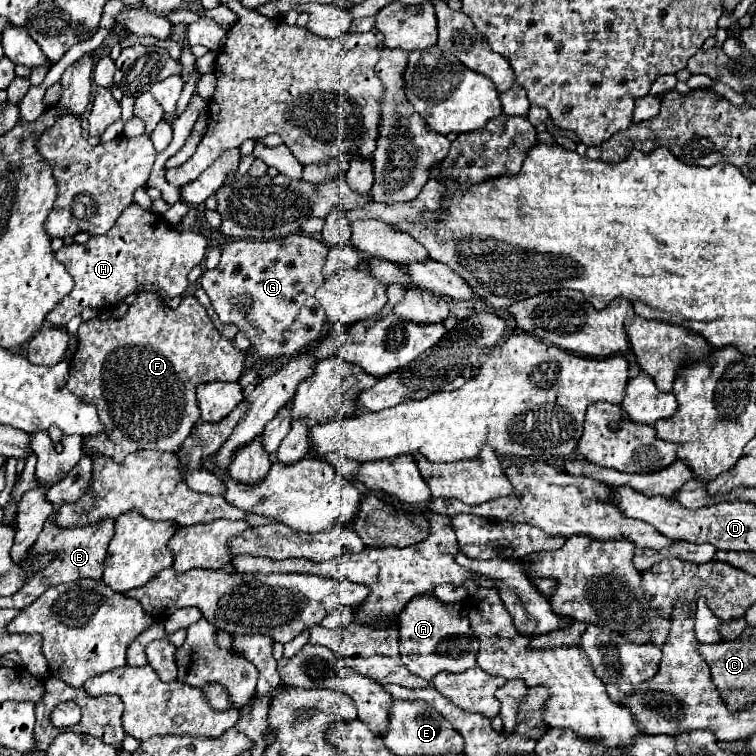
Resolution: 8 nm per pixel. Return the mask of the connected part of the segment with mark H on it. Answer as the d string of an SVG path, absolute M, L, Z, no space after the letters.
M129 204L115 226L103 236L91 236L85 244L69 244L55 252L55 258L73 276L73 290L47 314L53 326L65 326L73 316L79 316L85 308L109 312L123 298L137 292L139 286L155 286L167 298L181 296L189 286L187 274L193 266L201 264L207 252L207 240L203 234L179 232L163 216L143 210L139 204Z

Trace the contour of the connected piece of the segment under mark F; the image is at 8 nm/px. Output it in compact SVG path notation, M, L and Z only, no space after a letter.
M141 292L123 318L109 318L105 322L93 318L83 322L79 328L77 350L69 360L71 378L67 388L83 402L93 404L99 410L99 420L105 424L106 430L97 436L83 437L83 453L101 452L103 456L113 456L113 460L121 462L127 454L145 448L177 452L193 426L199 422L195 388L203 382L237 382L243 372L243 362L245 354L233 348L233 340L221 338L207 310L195 296L183 296L179 308L173 310L159 306L155 294Z

